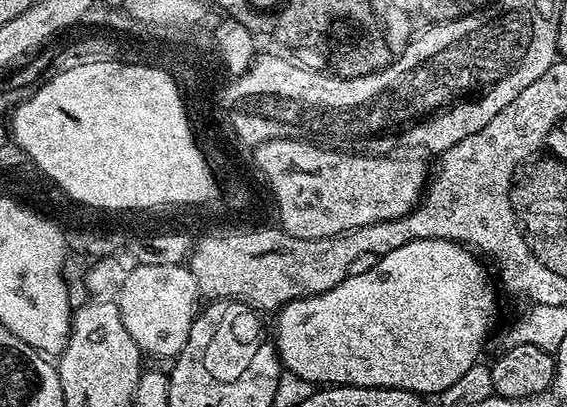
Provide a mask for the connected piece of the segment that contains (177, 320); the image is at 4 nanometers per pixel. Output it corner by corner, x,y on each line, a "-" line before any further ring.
136,264
128,270
115,302
125,329
140,352
173,359
184,349
196,319
198,285
186,266

